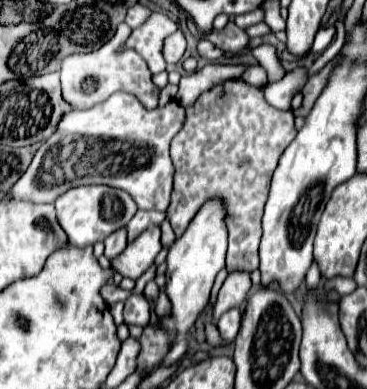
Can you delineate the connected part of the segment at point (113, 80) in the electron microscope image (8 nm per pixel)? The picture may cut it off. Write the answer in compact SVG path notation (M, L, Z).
M120 24L114 38L110 42L106 42L100 50L94 50L88 54L72 54L62 60L62 68L60 68L62 96L66 102L72 104L72 108L78 108L78 110L92 108L92 106L104 102L106 98L110 98L118 90L138 96L138 100L148 110L158 108L160 90L152 82L152 74L150 74L148 66L134 50L120 50L120 46L128 40L130 32L132 30L128 28L128 24Z

